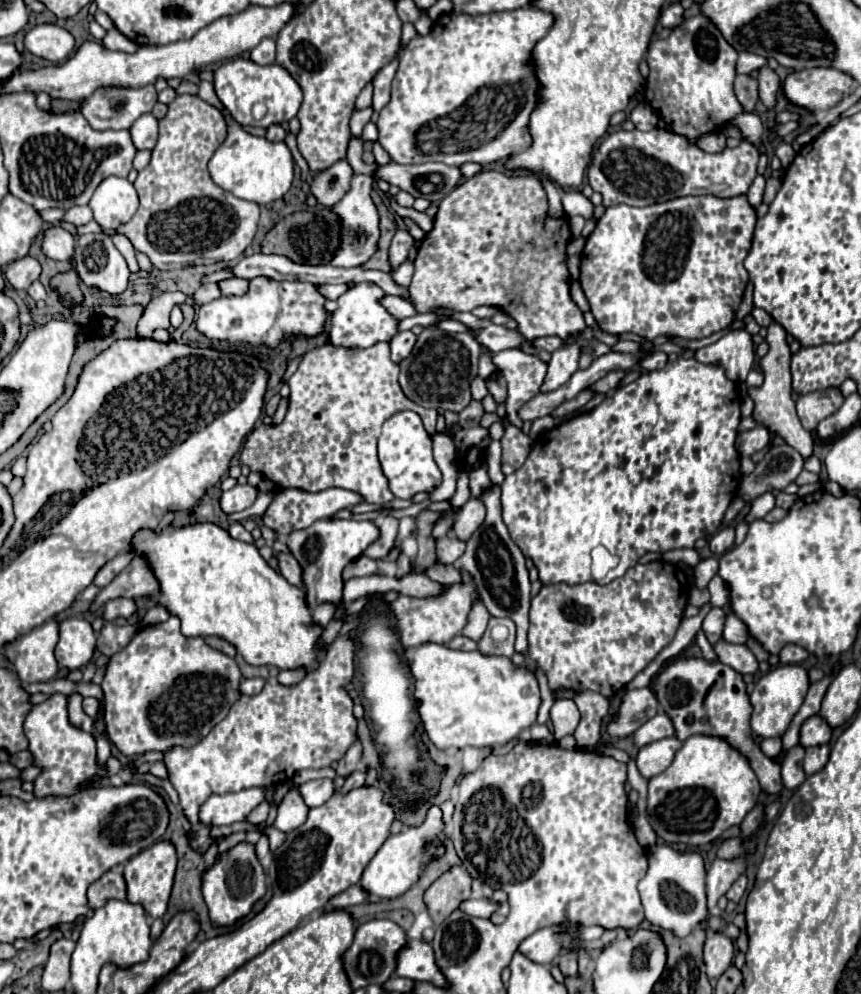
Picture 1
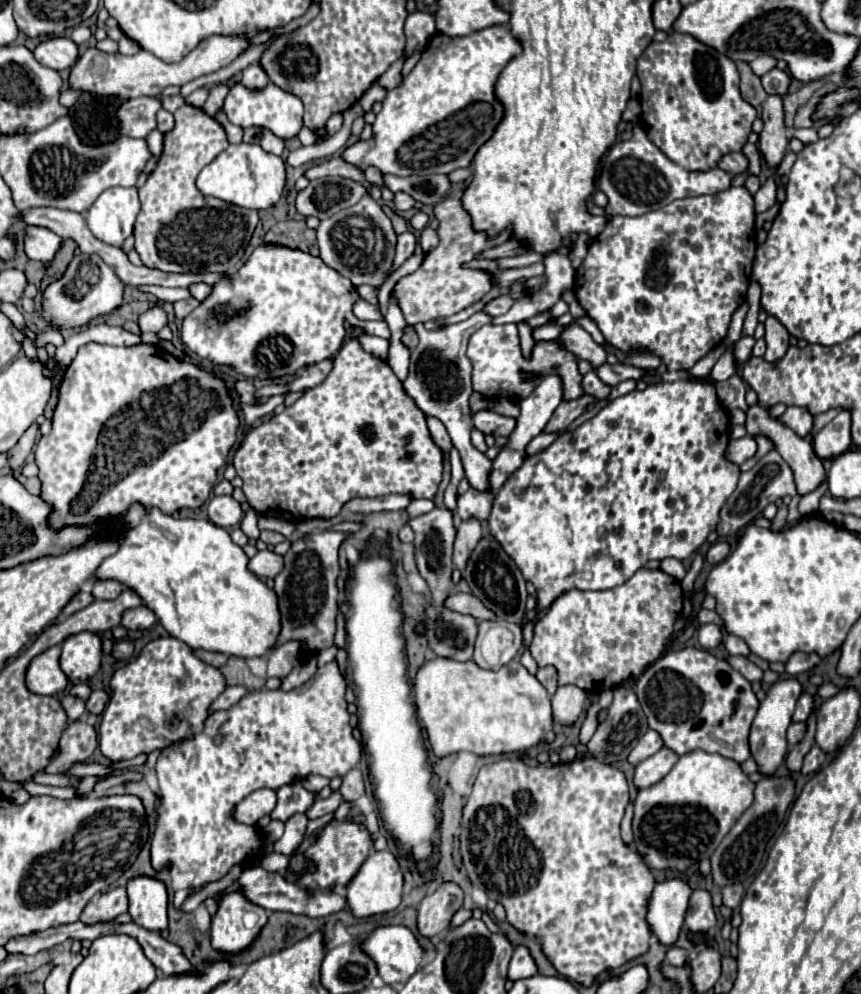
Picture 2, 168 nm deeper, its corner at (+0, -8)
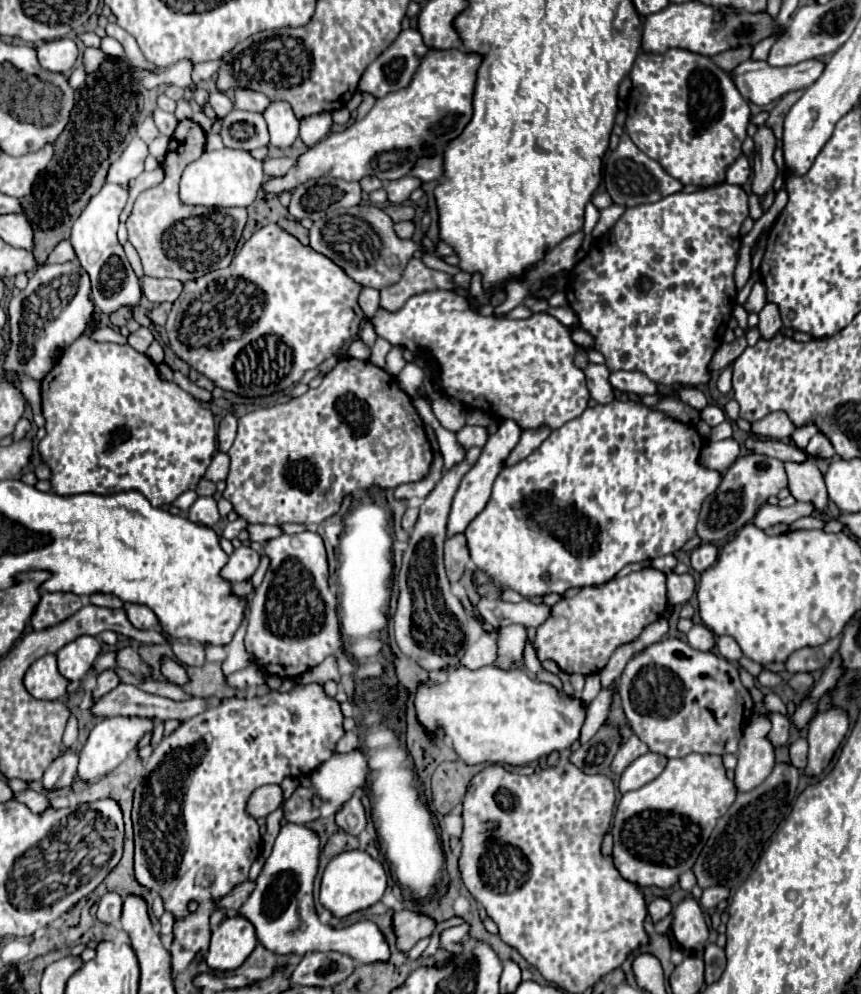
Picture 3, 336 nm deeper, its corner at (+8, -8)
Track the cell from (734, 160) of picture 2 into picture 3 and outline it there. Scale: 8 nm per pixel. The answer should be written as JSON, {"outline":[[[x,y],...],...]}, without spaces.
{"outline":[[[741,154],[737,158],[735,164],[731,164],[727,168],[727,180],[729,184],[737,184],[737,186],[743,186],[747,180],[749,180],[749,174],[751,174],[751,166],[749,166],[749,160],[745,154]]]}

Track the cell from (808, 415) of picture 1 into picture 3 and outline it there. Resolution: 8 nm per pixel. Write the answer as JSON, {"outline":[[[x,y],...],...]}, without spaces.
{"outline":[[[771,412],[769,416],[751,424],[751,434],[765,440],[789,440],[795,426],[783,412]]]}

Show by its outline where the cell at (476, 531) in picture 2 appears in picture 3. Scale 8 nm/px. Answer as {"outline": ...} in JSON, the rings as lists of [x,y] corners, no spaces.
{"outline":[[[463,534],[449,538],[445,542],[445,570],[447,570],[447,578],[451,584],[459,582],[467,562],[469,562],[469,554],[467,554],[467,542]]]}

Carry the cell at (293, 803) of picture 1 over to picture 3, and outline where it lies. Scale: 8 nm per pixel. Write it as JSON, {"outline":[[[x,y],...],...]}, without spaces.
{"outline":[[[283,824],[273,844],[271,856],[265,860],[263,870],[255,880],[255,890],[237,910],[239,916],[247,918],[255,926],[255,934],[261,946],[273,954],[307,954],[335,950],[351,956],[359,964],[377,960],[389,960],[389,946],[379,928],[369,922],[357,922],[353,926],[335,930],[323,926],[313,910],[313,880],[319,868],[319,836],[299,824]]]}

